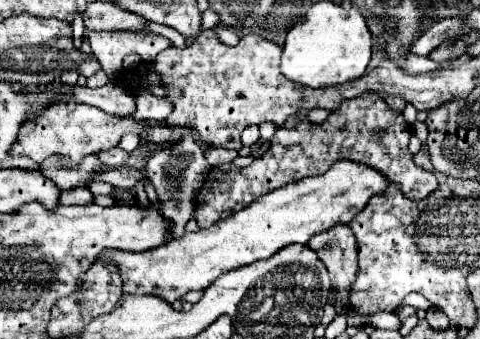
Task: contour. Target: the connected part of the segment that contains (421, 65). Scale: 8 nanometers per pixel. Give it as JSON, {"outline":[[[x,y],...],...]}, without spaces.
{"outline":[[[410,52],[406,55],[401,69],[403,71],[410,71],[410,74],[421,74],[424,71],[435,71],[438,67],[440,65],[431,61],[428,57],[419,56]]]}

